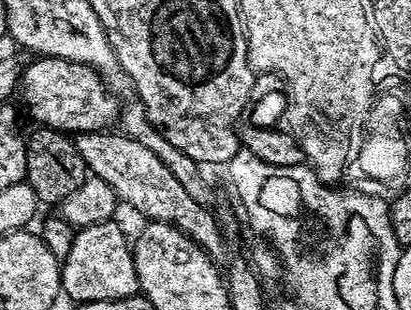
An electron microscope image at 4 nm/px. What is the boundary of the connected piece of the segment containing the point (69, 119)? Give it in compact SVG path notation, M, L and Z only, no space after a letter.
M39 56L25 66L20 82L20 97L26 100L39 126L65 131L67 134L97 133L115 120L119 104L105 81L86 65L59 57Z

